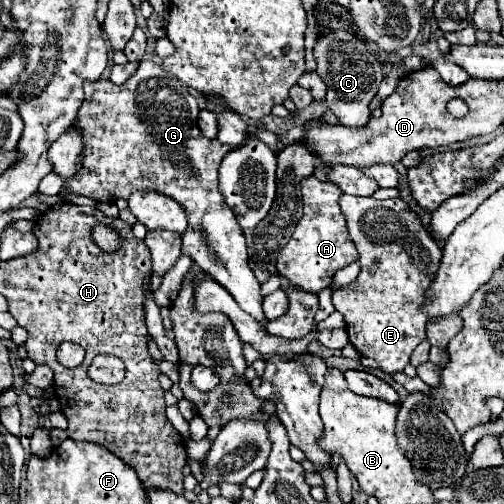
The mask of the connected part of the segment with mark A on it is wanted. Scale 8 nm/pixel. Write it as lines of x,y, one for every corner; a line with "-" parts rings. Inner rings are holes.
313,175
303,179
303,217
297,223
297,229
289,243
279,251
277,271
287,277
293,285
303,291
319,293
331,285
331,277
337,269
347,267
349,261
355,261
357,249
349,239
343,213
339,209
341,189
333,183
323,183

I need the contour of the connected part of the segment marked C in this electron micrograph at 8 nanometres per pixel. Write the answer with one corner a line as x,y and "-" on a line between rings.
329,29
323,35
317,37
317,43
313,47
313,57
317,61
317,75
327,85
327,105
335,113
335,117
345,127
361,127
369,121
369,103
375,97
379,83
383,79
381,63
375,59
373,53
367,51
365,43
339,29

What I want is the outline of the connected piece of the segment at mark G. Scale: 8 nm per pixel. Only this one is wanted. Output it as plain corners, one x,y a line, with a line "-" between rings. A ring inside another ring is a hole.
163,71
163,101
161,101
161,89
157,99
151,95
151,107
147,105
147,99
129,87
119,87
111,81
99,79
99,81
87,81
83,83
85,89
85,101
79,107
79,113
75,117
75,129
79,131
83,139
83,165
77,171
75,177
71,177
71,185
65,183
65,189
83,195
95,201
105,201
105,203
115,203
117,199
129,199
135,191
155,191
163,193
175,201
181,203
185,209
189,227
183,235
183,247
181,253
189,255
201,271
207,271
217,283
221,283
233,299
239,303
239,307
249,313
263,329
267,325
267,317
263,315
261,295
261,283
255,279
247,259
247,245
243,231
233,215
233,211
227,207
223,201
223,195
219,193
219,181
217,181
217,169
223,159
223,155
229,151
223,143
217,139
207,139
201,135
199,125
197,125
197,113
199,113
199,103
197,97
183,87
173,75

